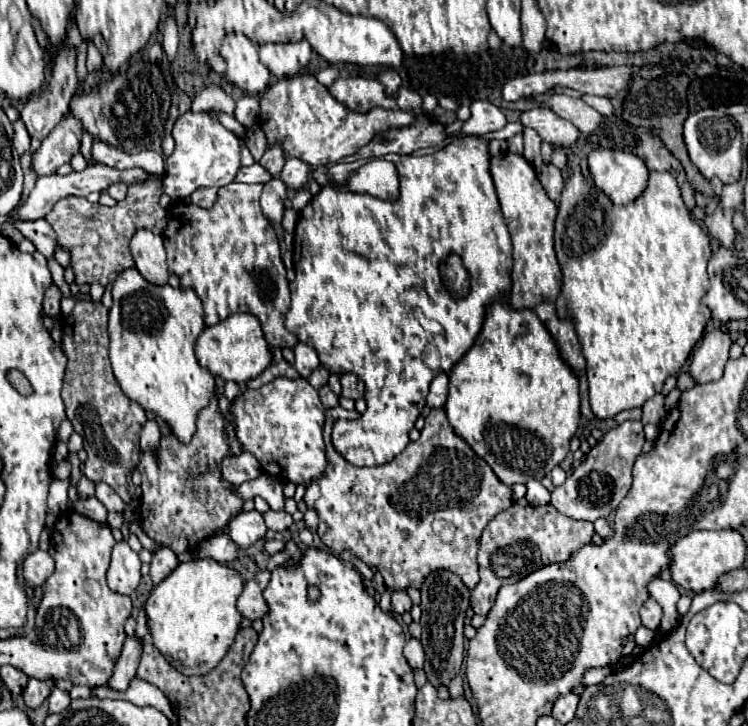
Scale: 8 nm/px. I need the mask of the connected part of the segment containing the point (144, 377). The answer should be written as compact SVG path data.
M135 267L119 273L113 285L113 307L109 309L113 373L123 393L145 411L161 417L181 443L191 441L197 415L215 393L215 375L201 367L195 357L195 341L203 329L203 305L195 291L153 285Z

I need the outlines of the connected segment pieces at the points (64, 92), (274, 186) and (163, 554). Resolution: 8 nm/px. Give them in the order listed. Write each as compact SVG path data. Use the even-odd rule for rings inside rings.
M63 49L59 51L55 65L51 69L51 81L45 93L37 95L35 101L27 101L21 111L21 119L31 137L45 139L63 115L69 111L69 99L77 91L75 77L75 57L77 51Z
M271 179L263 185L261 209L271 225L281 223L285 211L285 199L287 199L287 187L283 185L281 179Z
M161 547L151 561L151 581L153 585L157 585L159 581L163 581L175 567L177 567L177 555L169 549L169 547Z

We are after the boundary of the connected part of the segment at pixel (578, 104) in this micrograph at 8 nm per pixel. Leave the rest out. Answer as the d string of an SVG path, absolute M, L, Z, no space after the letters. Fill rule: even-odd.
M551 95L547 105L559 117L571 121L583 135L591 135L591 131L595 131L603 123L603 115L597 113L593 107L589 107L583 99L573 99L567 95Z

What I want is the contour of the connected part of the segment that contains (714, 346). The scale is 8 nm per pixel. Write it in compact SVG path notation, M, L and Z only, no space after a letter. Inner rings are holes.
M721 329L709 331L703 337L699 349L691 357L689 373L691 373L693 381L703 385L703 383L721 379L723 367L729 359L729 347L731 347L731 339L725 331L721 331Z

